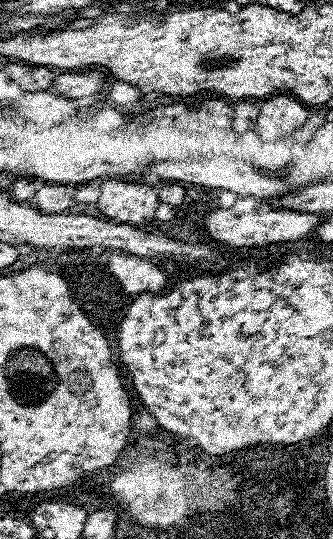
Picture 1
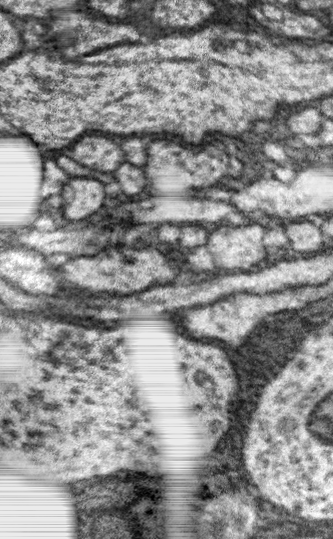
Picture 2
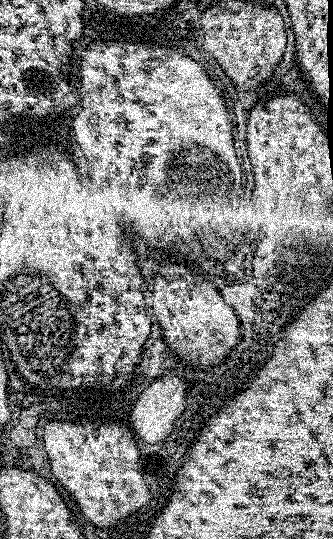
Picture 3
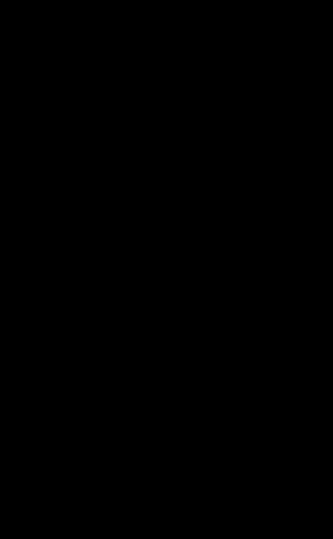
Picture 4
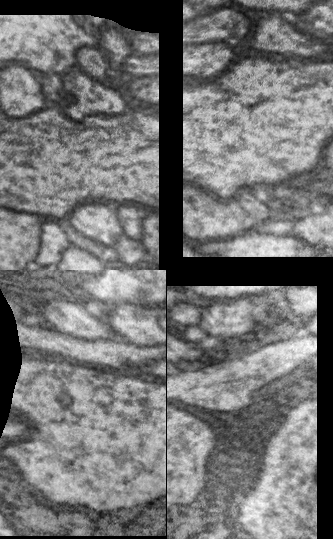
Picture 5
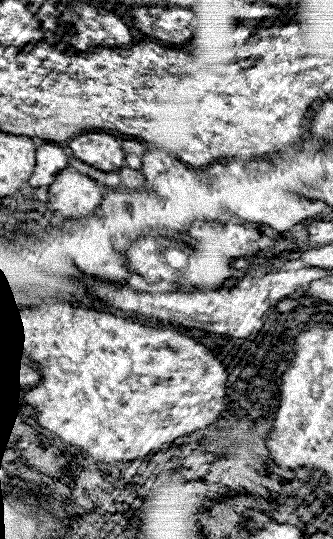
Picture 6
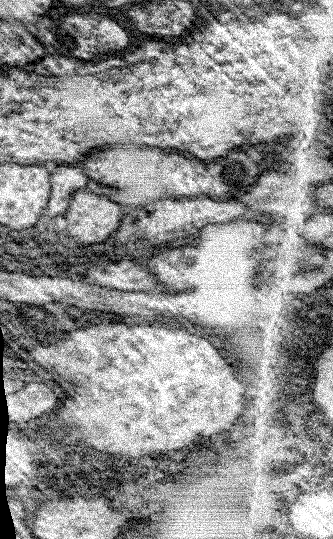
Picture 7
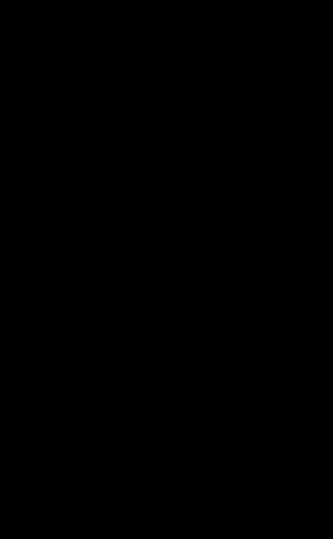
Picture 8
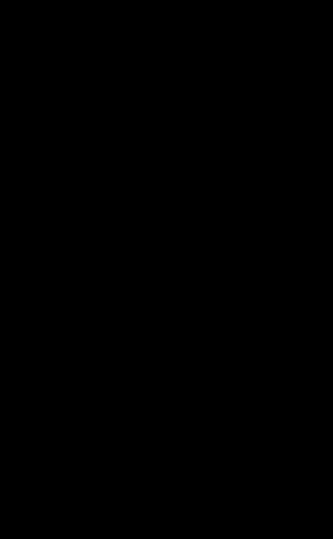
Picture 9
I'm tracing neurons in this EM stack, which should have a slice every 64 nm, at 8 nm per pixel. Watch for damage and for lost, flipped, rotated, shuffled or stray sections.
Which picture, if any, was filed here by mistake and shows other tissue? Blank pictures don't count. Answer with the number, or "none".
3

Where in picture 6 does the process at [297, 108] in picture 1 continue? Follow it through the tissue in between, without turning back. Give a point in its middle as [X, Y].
[103, 151]

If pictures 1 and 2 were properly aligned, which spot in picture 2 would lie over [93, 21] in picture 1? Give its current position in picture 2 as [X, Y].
[275, 50]

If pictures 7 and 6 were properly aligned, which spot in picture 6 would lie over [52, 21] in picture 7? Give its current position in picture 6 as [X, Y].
[57, 8]

